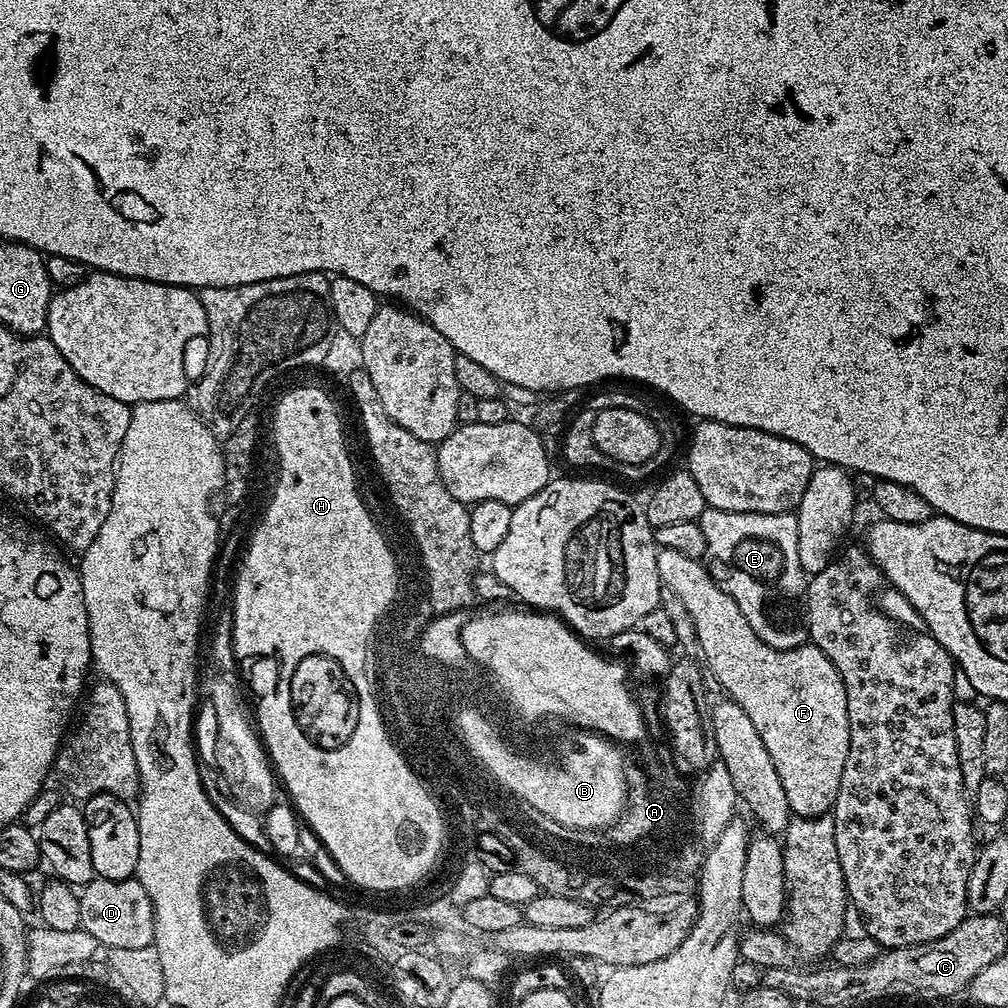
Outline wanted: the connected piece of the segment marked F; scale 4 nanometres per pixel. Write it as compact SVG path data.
M660 548L656 553L658 574L661 585L669 587L678 594L678 599L686 606L694 622L697 632L698 652L704 655L703 663L708 663L707 671L725 688L727 695L742 710L746 710L750 722L754 722L754 730L758 730L762 738L762 746L766 746L766 754L770 754L770 762L774 762L774 770L778 770L778 779L782 782L782 790L786 790L788 811L792 816L826 816L838 798L838 786L842 786L842 770L846 766L846 754L850 750L850 718L846 714L846 686L830 658L822 654L822 650L811 642L805 642L794 650L778 650L771 648L736 611L734 598L726 594L714 582L707 567L694 558L686 558L686 554L678 554L678 550Z

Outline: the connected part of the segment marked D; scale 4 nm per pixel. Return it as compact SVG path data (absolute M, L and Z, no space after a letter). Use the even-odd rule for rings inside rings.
M94 879L83 885L79 893L82 906L80 927L94 934L97 945L105 949L141 949L150 947L156 938L156 919L150 894L142 887L139 880L102 880Z

